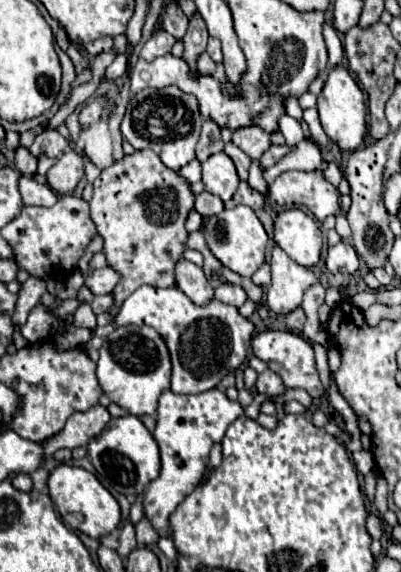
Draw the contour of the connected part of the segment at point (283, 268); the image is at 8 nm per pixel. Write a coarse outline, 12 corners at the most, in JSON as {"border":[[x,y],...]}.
{"border":[[272,250],[268,308],[278,318],[302,306],[320,280],[284,250]]}

